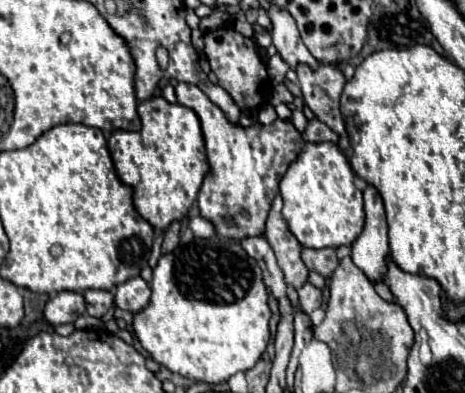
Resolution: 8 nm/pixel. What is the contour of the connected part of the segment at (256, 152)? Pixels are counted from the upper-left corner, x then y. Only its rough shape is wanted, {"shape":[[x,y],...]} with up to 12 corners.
{"shape":[[196,84],[216,236],[262,236],[278,182],[306,144],[290,120],[232,124]]}

